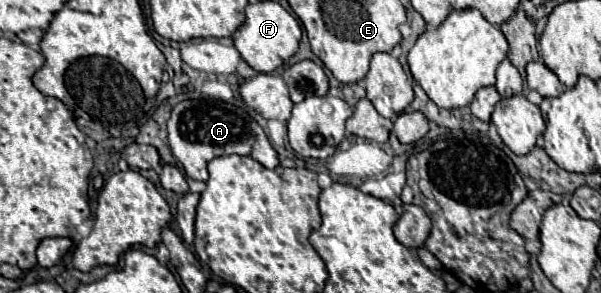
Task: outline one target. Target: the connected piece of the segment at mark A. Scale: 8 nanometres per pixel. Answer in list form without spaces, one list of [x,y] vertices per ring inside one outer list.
[[[184,99],[172,109],[172,117],[168,119],[168,145],[174,157],[184,165],[184,171],[190,179],[206,181],[208,171],[206,165],[214,157],[222,155],[248,155],[260,161],[266,169],[274,169],[280,165],[278,153],[266,137],[264,129],[240,107],[234,107],[224,101],[214,99]]]

